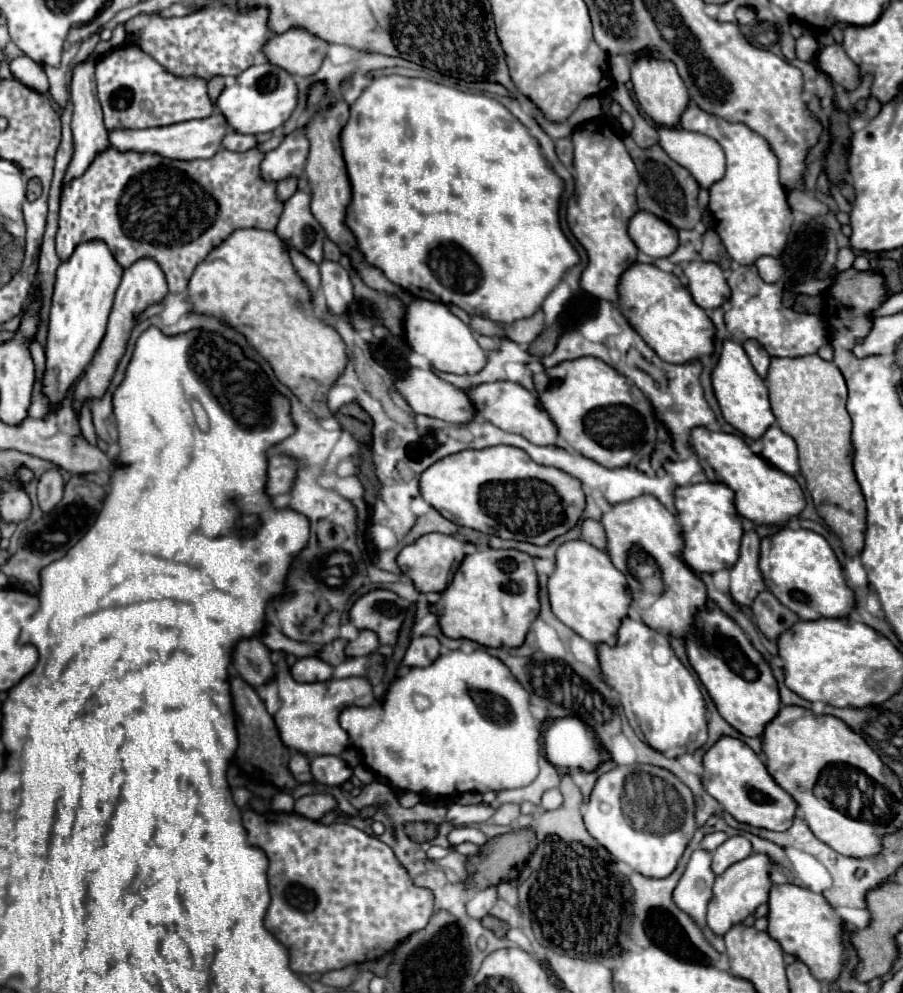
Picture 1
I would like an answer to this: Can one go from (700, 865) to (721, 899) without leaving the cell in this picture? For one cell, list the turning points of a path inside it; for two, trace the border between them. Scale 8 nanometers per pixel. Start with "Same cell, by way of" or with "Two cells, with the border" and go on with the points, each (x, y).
Two cells, with the border (717, 877), (715, 879), (715, 882), (713, 883), (712, 897), (710, 898), (707, 907), (706, 926), (716, 936), (723, 937)

